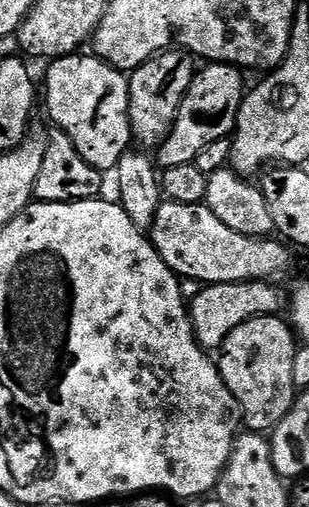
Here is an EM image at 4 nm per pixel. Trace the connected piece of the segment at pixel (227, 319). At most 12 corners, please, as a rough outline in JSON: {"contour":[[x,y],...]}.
{"contour":[[264,279],[211,283],[189,302],[197,341],[278,315],[284,295]]}

